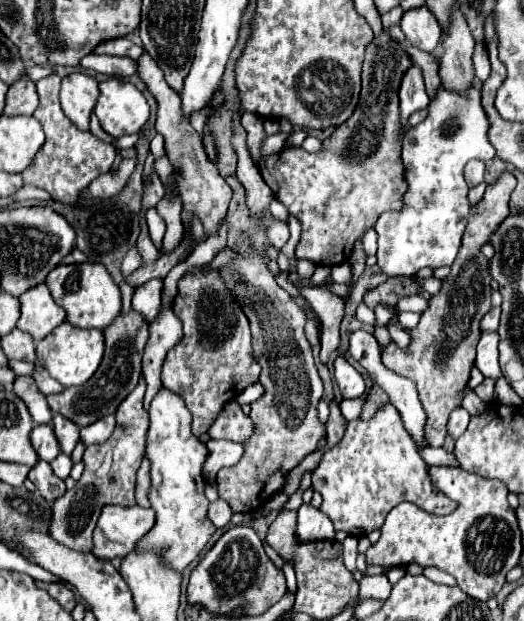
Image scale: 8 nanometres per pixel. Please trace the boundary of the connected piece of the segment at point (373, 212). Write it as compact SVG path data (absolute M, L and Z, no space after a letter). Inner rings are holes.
M382 30L372 42L366 46L364 68L362 68L362 92L354 114L340 124L330 138L322 140L322 150L316 154L306 152L304 148L284 148L278 154L263 156L260 146L266 139L263 119L257 114L244 112L241 124L247 133L247 146L252 154L264 182L274 190L276 200L280 200L288 212L292 212L302 224L302 238L296 246L296 256L314 262L316 266L336 266L340 262L348 262L354 250L354 242L370 230L382 212L400 210L404 206L404 194L408 192L408 182L404 174L404 164L400 158L402 150L402 124L400 124L400 100L398 90L402 76L412 66L410 54L406 48L396 42L386 30Z

